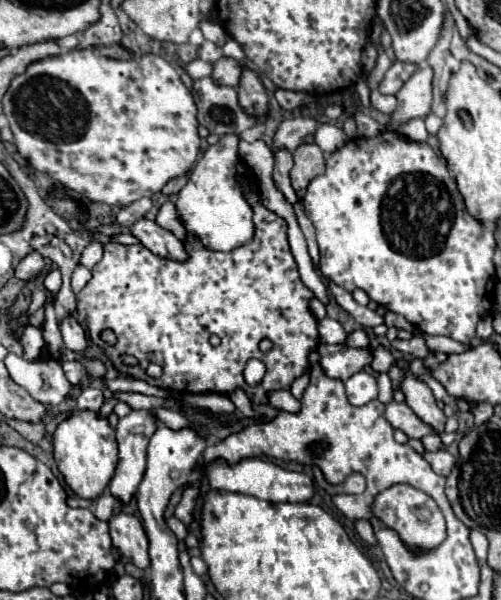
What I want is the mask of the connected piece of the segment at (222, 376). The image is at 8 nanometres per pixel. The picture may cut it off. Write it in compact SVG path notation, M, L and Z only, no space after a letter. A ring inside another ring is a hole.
M250 191L248 201L254 209L254 225L256 225L254 241L230 253L208 251L194 237L188 237L186 241L190 259L184 263L162 259L140 245L130 245L130 247L120 243L104 245L104 257L92 267L92 279L76 295L78 321L80 325L88 327L92 343L102 345L102 349L108 353L108 357L122 375L144 379L146 383L172 393L210 391L228 395L236 387L242 387L254 403L266 403L266 393L270 389L290 389L292 381L308 369L308 351L318 345L318 321L308 307L308 301L314 297L314 293L300 281L298 265L294 261L294 255L290 253L286 237L288 231L286 221L282 221L282 217L278 217L276 213L268 211L260 203L256 191ZM104 329L114 331L116 345L108 345L106 341L100 339L100 333ZM212 333L222 337L222 343L218 347L212 347L208 341ZM264 337L274 341L274 347L268 353L262 353L258 349L258 343ZM122 355L136 357L138 365L126 365L122 361ZM250 357L258 357L266 365L264 379L254 387L250 387L242 375L244 365ZM146 363L158 363L164 369L164 375L160 379L146 377Z

